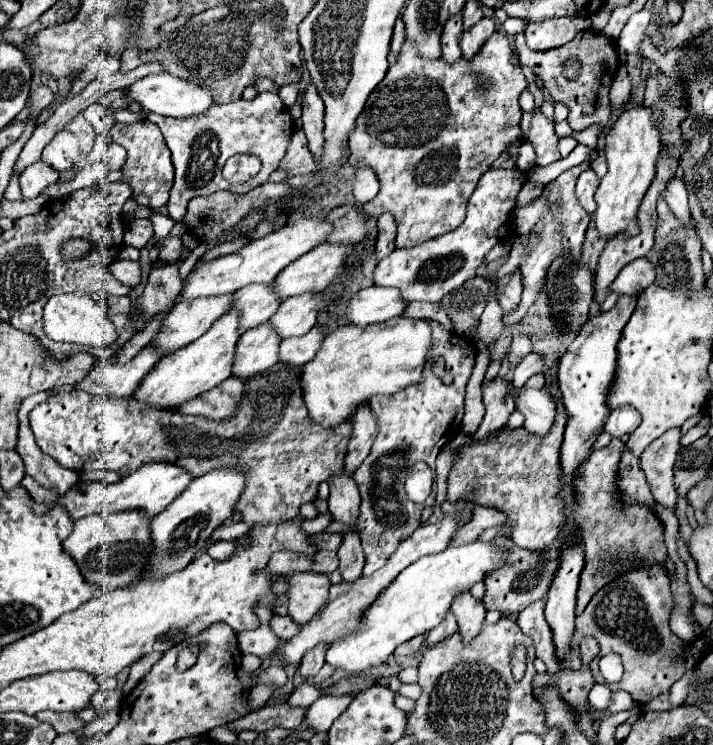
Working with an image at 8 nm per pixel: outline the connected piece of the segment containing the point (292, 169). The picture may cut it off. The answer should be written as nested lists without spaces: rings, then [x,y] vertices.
[[[297,128],[289,140],[289,148],[285,152],[285,158],[279,164],[281,170],[287,172],[287,178],[293,176],[307,176],[313,174],[315,168],[315,160],[313,154],[307,148],[307,138],[303,134],[302,128]]]

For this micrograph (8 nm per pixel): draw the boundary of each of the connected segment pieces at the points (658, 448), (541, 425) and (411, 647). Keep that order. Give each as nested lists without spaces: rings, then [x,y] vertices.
[[[679,430],[665,432],[661,438],[651,442],[641,454],[641,468],[649,480],[651,492],[657,502],[675,512],[677,490],[673,484],[673,464],[679,450]]]
[[[523,386],[515,394],[515,408],[525,416],[523,428],[539,436],[549,432],[555,418],[555,406],[555,400],[545,390]]]
[[[417,636],[417,638],[413,638],[413,640],[405,642],[405,644],[401,644],[401,648],[397,648],[397,652],[395,652],[395,654],[401,654],[401,656],[411,656],[411,654],[415,654],[415,652],[421,648],[423,640],[425,640],[425,636]]]

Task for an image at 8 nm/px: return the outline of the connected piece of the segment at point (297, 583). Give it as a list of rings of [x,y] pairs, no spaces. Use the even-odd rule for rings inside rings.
[[[301,572],[285,576],[285,580],[289,582],[289,616],[297,624],[307,624],[325,606],[325,600],[329,600],[329,576]]]

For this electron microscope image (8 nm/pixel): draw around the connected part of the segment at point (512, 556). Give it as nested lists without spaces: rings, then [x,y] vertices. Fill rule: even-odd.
[[[501,536],[495,538],[495,544],[505,546],[509,550],[509,558],[507,558],[505,568],[493,572],[485,580],[483,604],[485,604],[487,612],[497,610],[503,616],[517,616],[517,614],[521,614],[521,610],[525,610],[535,600],[545,598],[545,594],[549,590],[549,584],[551,584],[551,578],[553,578],[553,574],[557,570],[557,564],[559,564],[557,542],[551,546],[549,552],[529,552],[529,550],[523,550],[523,548],[515,546],[509,538],[501,538]]]

